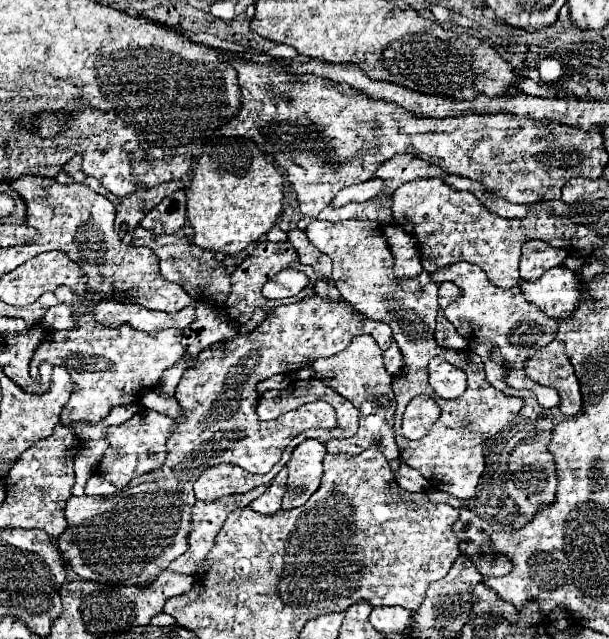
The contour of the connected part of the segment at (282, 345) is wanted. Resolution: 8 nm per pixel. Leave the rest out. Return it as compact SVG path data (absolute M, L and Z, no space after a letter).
M318 296L306 298L306 300L296 302L296 304L278 306L276 310L270 312L270 316L266 318L266 322L262 322L254 332L244 334L244 336L236 336L234 340L224 340L224 342L212 344L210 348L202 350L202 352L198 354L198 364L196 364L192 370L186 370L186 372L184 372L184 376L180 378L180 384L178 384L178 388L176 388L176 400L180 402L182 410L186 412L186 418L182 418L182 420L176 424L176 428L174 428L174 432L172 432L172 436L170 436L170 440L168 440L168 444L166 444L166 446L168 446L168 458L166 458L166 464L164 464L162 468L158 468L158 470L152 470L152 472L146 474L146 476L136 478L134 482L130 482L130 484L128 484L122 492L118 492L116 496L110 496L110 498L104 498L104 496L102 496L102 498L100 498L100 496L98 496L98 498L92 498L92 496L80 496L80 498L76 498L76 496L72 496L72 498L68 500L68 504L66 504L68 530L58 538L58 548L62 550L66 562L70 562L72 570L74 570L80 578L84 578L84 580L92 580L92 582L102 582L102 584L122 584L122 586L142 586L142 588L150 586L150 582L154 582L154 578L158 578L158 574L160 574L162 570L166 570L168 564L170 564L174 558L178 558L180 554L184 554L186 548L188 548L186 538L190 536L190 510L192 510L192 506L194 506L194 502L196 502L196 498L194 498L194 490L192 490L192 484L194 484L196 478L202 474L202 470L206 470L206 468L210 468L210 466L216 466L216 464L230 463L238 465L252 474L266 474L270 472L270 468L280 460L284 448L290 444L290 440L292 440L294 436L302 434L302 432L308 430L308 428L316 428L316 426L320 426L320 428L334 428L334 426L336 426L336 412L334 412L334 408L332 408L330 404L326 404L326 402L304 404L304 406L296 408L296 410L292 412L292 420L284 420L284 424L262 422L262 420L256 416L256 408L254 408L254 398L258 396L258 392L256 392L256 384L258 384L260 380L264 380L264 378L270 378L272 374L296 372L296 370L300 370L300 368L312 364L314 360L318 360L318 358L322 358L322 356L338 354L338 352L344 350L344 348L350 344L350 340L352 340L354 336L358 336L358 334L370 334L370 336L374 336L374 340L378 342L378 346L384 350L384 364L386 364L386 370L388 370L392 376L398 376L400 370L402 370L402 354L400 354L400 350L398 350L398 346L396 346L396 342L394 342L394 338L392 338L392 330L390 330L390 326L386 326L384 322L370 320L370 318L358 314L352 306L334 304L334 302L330 302L330 300L326 300L326 298L318 298Z

